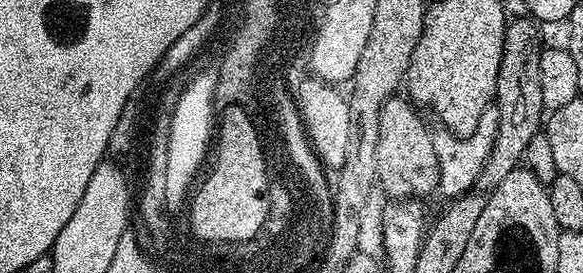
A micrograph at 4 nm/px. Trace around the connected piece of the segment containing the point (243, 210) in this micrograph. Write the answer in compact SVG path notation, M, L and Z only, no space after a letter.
M224 111L219 115L219 122L215 127L215 151L217 156L213 159L213 168L205 180L200 180L201 188L194 190L187 207L187 214L191 224L191 231L198 239L208 239L213 243L241 243L247 235L253 235L254 229L259 225L261 214L265 211L263 201L263 180L265 167L261 167L261 151L257 151L257 135L254 124L241 115L241 111Z

